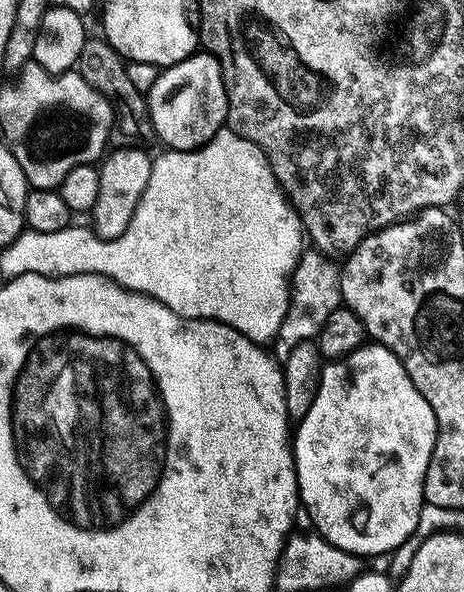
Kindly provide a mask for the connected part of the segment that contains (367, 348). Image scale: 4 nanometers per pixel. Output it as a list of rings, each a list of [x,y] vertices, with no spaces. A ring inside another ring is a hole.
[[[369,341],[356,347],[344,359],[326,362],[321,368],[321,380],[319,381],[318,392],[315,393],[315,401],[312,402],[307,415],[296,424],[295,434],[291,439],[293,466],[297,468],[299,503],[304,514],[306,511],[310,521],[313,522],[312,530],[323,536],[331,545],[335,545],[352,555],[362,557],[385,555],[388,551],[403,546],[412,537],[413,530],[421,523],[421,507],[426,506],[425,474],[427,473],[427,465],[431,461],[431,453],[436,440],[435,413],[431,409],[431,405],[427,405],[423,393],[419,393],[419,389],[415,389],[411,377],[407,377],[407,369],[399,361],[399,357],[395,357],[395,353],[391,353],[391,349],[381,346],[380,343]]]

